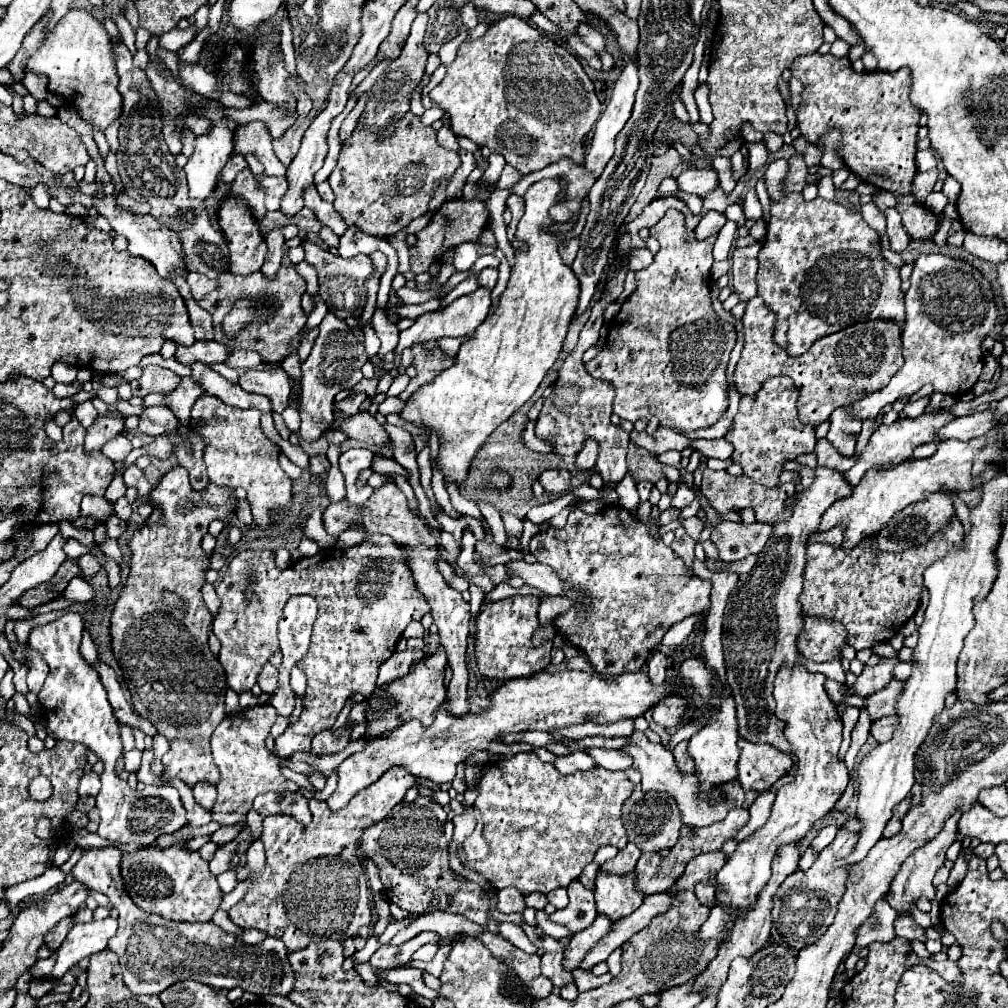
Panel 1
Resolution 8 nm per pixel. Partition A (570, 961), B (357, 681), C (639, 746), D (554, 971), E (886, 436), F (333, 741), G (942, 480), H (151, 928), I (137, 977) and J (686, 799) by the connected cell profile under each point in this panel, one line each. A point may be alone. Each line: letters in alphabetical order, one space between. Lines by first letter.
A
B
C J
D
E
F
G
H I

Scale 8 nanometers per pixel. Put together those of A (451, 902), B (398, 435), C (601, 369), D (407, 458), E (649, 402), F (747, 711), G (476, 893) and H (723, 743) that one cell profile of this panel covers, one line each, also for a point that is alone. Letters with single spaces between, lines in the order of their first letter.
A G
B D
C E
F
H

